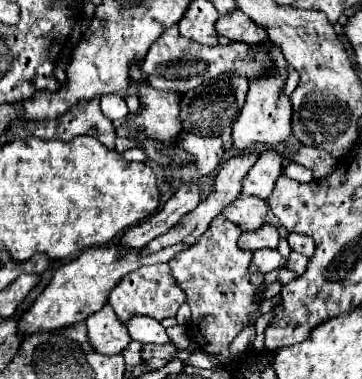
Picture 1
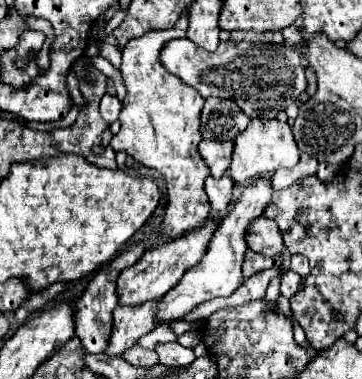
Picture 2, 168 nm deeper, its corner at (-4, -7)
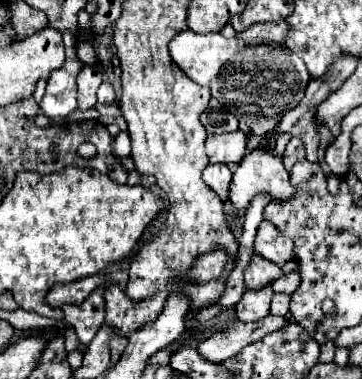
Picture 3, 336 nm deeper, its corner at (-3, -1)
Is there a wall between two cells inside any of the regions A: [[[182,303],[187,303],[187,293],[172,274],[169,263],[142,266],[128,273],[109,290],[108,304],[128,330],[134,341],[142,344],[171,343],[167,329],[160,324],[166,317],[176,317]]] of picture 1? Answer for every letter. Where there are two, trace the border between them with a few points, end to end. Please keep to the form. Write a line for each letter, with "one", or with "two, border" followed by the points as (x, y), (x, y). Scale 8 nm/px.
A: two, border (160, 321), (149, 315), (132, 314), (123, 322)

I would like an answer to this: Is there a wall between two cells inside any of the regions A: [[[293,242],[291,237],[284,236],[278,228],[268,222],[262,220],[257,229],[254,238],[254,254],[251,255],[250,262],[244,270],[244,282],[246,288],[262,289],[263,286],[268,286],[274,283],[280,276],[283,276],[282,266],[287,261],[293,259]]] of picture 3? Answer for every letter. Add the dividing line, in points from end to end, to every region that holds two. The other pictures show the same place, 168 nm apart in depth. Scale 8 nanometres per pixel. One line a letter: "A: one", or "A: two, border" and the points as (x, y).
A: two, border (254, 253), (273, 261), (280, 267)

